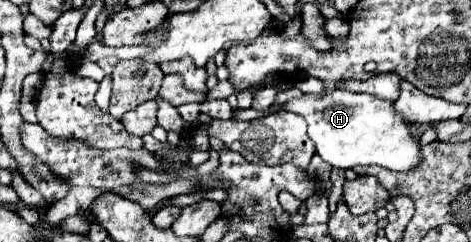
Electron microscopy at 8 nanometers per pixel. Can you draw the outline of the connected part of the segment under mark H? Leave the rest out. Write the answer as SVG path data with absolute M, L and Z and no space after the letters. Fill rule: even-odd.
M336 90L324 98L304 94L302 98L286 102L284 108L306 118L308 136L316 144L318 156L334 168L346 170L358 164L374 164L396 172L408 172L424 162L420 152L420 136L410 132L412 122L404 120L404 116L394 110L392 102L368 94Z

